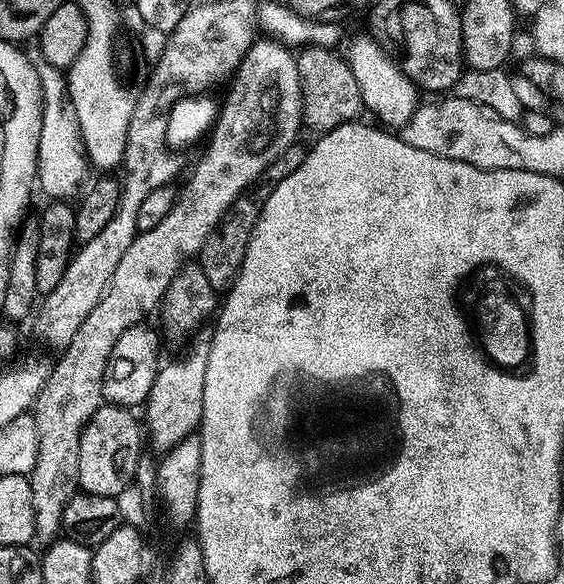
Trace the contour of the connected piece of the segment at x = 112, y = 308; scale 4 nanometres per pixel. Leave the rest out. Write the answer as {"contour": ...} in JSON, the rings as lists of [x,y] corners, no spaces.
{"contour":[[[266,36],[261,40],[255,40],[250,43],[249,50],[242,56],[242,61],[238,63],[233,71],[232,79],[234,83],[230,86],[230,95],[226,98],[226,103],[222,102],[217,118],[214,121],[213,129],[208,134],[210,143],[206,146],[206,151],[202,154],[202,159],[194,166],[194,171],[190,174],[190,179],[183,184],[182,190],[177,191],[172,208],[168,212],[168,216],[164,216],[164,220],[160,220],[160,224],[156,224],[156,228],[151,230],[143,230],[132,240],[132,245],[128,248],[128,252],[124,252],[124,256],[120,256],[120,264],[116,264],[116,272],[112,272],[112,276],[108,280],[108,284],[104,288],[104,296],[100,296],[100,300],[96,300],[96,308],[92,308],[92,312],[88,312],[88,316],[84,316],[84,324],[80,324],[80,328],[76,328],[76,336],[72,336],[72,340],[67,344],[66,349],[57,355],[58,363],[55,361],[50,367],[50,375],[44,384],[44,388],[38,393],[32,410],[36,420],[36,428],[38,429],[38,455],[36,456],[36,464],[32,468],[32,472],[28,475],[30,479],[30,487],[32,488],[32,506],[34,515],[36,516],[36,524],[34,525],[34,533],[37,541],[42,544],[49,544],[59,537],[62,530],[62,517],[64,516],[64,504],[68,504],[68,500],[76,493],[78,486],[78,465],[80,464],[80,436],[82,428],[86,426],[92,415],[98,411],[99,406],[103,405],[102,396],[102,380],[104,376],[104,368],[108,356],[112,356],[112,347],[116,344],[116,340],[120,340],[120,335],[128,328],[139,325],[143,321],[145,314],[155,313],[156,307],[161,299],[166,297],[166,290],[170,286],[170,282],[178,274],[183,266],[187,265],[197,255],[198,249],[204,244],[204,240],[208,240],[208,236],[221,222],[224,215],[230,211],[230,206],[238,198],[243,197],[247,193],[246,190],[250,185],[257,183],[261,179],[264,171],[271,166],[284,152],[284,148],[295,145],[299,141],[298,129],[303,129],[302,120],[302,89],[300,88],[300,76],[298,75],[298,60],[292,53],[291,47],[284,46],[280,42],[275,42],[273,38]]]}

